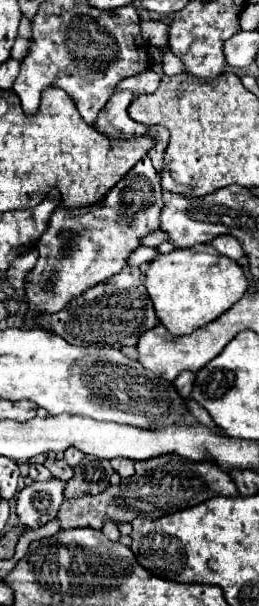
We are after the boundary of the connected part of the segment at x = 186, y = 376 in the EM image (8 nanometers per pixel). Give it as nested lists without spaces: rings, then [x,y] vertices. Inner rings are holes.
[[[182,372],[182,374],[178,374],[178,378],[174,380],[174,386],[178,388],[178,394],[180,394],[182,398],[190,396],[192,384],[194,384],[194,374],[192,374],[192,372]]]

